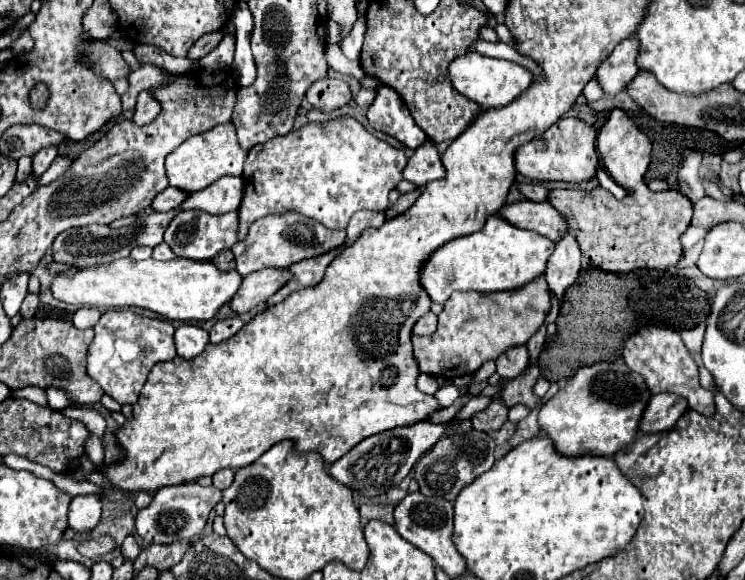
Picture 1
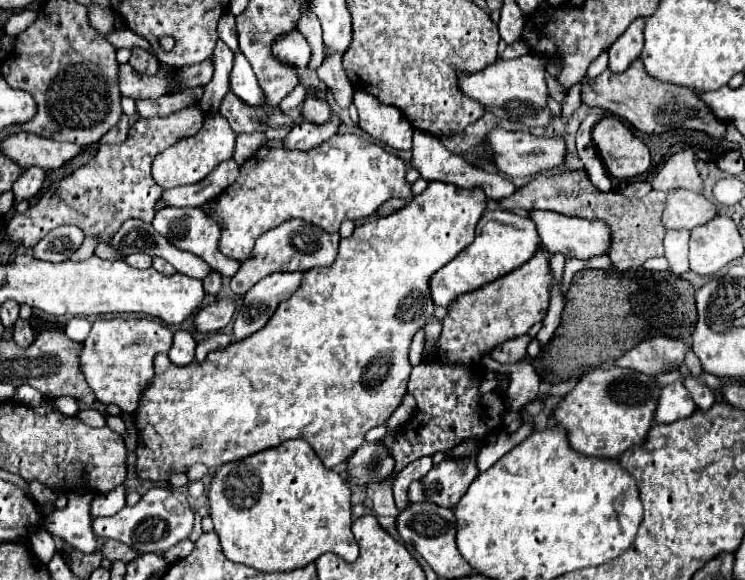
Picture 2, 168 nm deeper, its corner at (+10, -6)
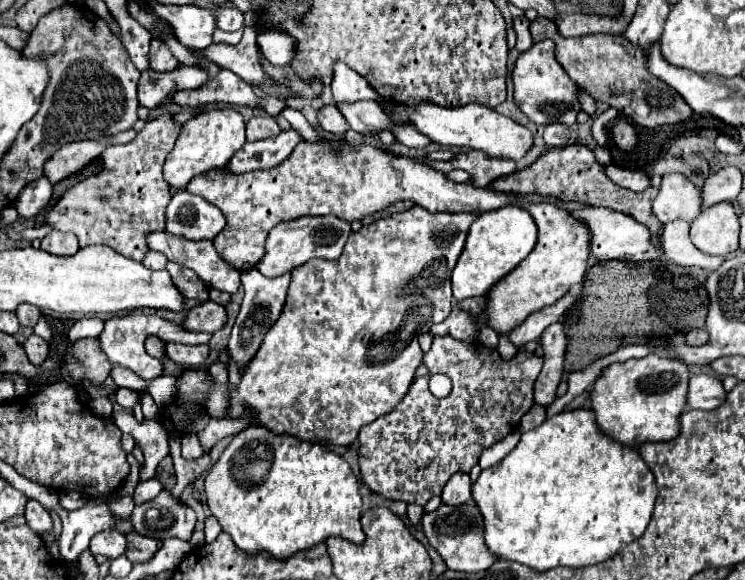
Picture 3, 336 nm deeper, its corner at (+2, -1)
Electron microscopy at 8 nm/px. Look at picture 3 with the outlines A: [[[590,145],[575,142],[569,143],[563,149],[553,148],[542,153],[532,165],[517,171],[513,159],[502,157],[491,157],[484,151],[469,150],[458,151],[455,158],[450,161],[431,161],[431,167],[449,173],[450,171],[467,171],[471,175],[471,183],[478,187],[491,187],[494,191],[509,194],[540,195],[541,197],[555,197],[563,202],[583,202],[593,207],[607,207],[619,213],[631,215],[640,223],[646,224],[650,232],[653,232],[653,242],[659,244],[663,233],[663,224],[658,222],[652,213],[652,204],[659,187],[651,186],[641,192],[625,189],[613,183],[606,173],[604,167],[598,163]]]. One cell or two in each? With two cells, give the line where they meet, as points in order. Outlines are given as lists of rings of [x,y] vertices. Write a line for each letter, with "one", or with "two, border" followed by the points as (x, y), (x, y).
A: two, border (516, 170), (509, 174), (498, 176), (489, 186)

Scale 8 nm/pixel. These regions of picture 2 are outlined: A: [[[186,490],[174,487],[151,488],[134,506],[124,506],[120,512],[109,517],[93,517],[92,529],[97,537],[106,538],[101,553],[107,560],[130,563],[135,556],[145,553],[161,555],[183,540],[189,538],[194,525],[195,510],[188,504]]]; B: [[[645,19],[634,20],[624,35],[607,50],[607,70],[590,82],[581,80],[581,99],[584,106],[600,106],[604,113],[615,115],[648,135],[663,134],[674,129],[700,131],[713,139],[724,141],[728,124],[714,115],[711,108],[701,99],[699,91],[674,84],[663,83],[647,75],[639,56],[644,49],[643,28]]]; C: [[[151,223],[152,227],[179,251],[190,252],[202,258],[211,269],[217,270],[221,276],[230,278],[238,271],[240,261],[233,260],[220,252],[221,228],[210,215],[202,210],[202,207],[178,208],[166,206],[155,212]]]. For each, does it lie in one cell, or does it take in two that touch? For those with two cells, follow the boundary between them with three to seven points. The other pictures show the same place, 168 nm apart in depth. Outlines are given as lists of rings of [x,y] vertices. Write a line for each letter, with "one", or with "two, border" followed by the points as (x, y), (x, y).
A: two, border (107, 539), (111, 538), (126, 543), (139, 553)
B: two, border (638, 59), (619, 73), (614, 73), (607, 69)
C: one

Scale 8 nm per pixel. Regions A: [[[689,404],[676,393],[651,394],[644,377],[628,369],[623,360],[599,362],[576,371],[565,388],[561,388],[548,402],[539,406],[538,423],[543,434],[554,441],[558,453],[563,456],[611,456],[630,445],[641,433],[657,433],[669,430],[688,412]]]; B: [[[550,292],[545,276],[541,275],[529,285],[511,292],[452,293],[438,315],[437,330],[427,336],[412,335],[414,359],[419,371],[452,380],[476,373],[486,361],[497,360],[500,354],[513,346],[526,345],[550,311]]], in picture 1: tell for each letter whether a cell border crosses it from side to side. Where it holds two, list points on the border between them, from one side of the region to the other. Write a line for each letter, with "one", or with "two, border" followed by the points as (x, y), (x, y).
A: two, border (653, 395), (642, 412), (638, 425), (640, 433)
B: one

